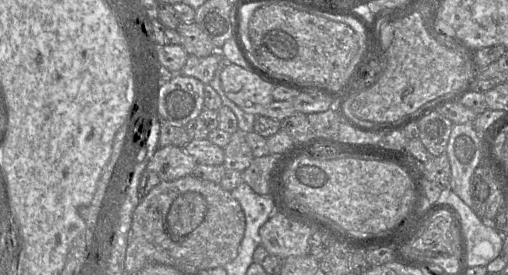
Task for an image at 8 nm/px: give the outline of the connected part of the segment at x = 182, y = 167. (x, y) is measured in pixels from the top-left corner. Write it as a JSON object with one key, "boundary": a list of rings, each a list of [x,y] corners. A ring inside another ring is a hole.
{"boundary":[[[168,145],[156,150],[147,169],[155,172],[161,181],[173,181],[191,175],[197,164],[183,148]]]}

